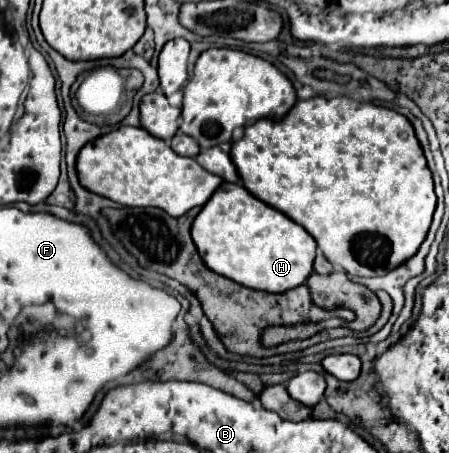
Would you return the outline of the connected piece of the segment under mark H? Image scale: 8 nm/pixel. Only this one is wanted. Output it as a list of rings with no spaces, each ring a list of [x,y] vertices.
[[[220,184],[194,218],[190,234],[210,270],[246,288],[278,294],[300,286],[312,274],[314,238],[276,208],[256,200],[240,184]]]

